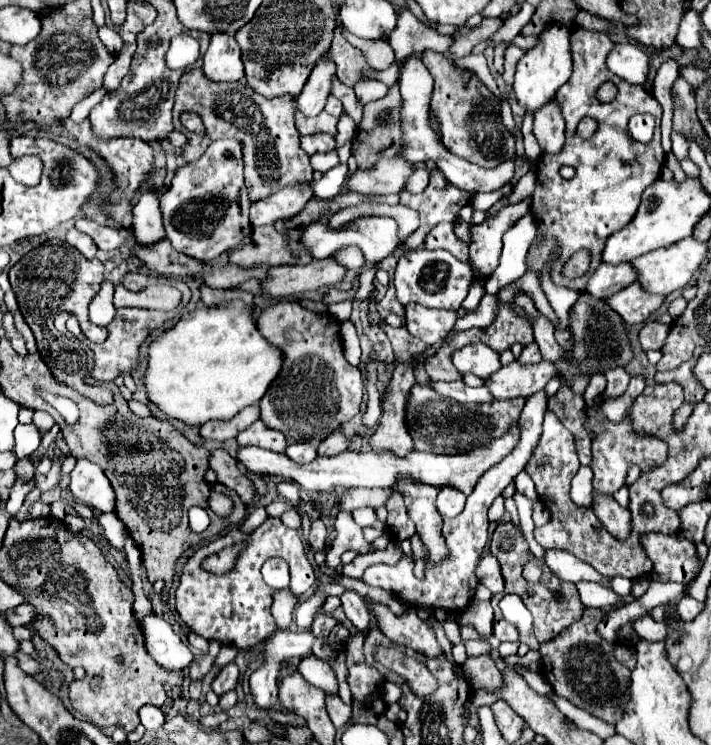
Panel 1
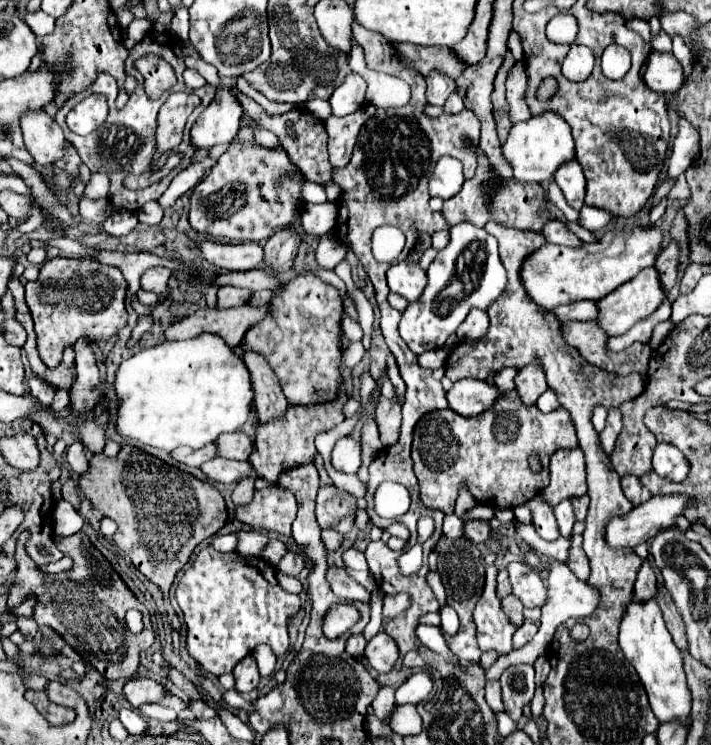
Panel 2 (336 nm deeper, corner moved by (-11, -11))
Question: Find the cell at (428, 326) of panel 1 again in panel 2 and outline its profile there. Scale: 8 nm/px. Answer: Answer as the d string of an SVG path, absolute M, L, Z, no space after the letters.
M471 309L467 319L459 325L459 337L465 341L479 341L481 337L485 337L489 329L489 317L487 311L479 311L479 309Z

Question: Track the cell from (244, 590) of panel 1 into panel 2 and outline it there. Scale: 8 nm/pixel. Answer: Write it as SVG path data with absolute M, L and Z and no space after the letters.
M205 547L199 551L193 565L183 573L181 581L175 589L177 603L183 611L185 625L187 625L187 651L189 655L209 673L223 675L231 673L233 667L253 653L253 649L259 643L271 645L277 657L283 657L289 649L289 635L287 635L287 619L289 615L297 613L301 609L299 595L287 593L279 587L275 579L275 569L267 567L267 573L261 573L259 567L251 567L247 557L241 557L239 553L219 553L211 547Z

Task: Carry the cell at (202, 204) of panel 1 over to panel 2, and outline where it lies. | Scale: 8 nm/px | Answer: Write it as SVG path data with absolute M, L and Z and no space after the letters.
M233 141L215 167L195 185L189 223L195 231L209 233L225 243L267 241L275 231L293 227L299 219L301 185L305 181L305 175L281 147Z

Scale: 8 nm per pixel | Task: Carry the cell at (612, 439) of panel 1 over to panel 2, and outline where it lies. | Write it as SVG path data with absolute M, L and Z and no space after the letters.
M643 561L643 567L637 575L637 581L635 581L635 595L639 599L649 599L653 597L657 591L657 585L655 585L655 573L649 565L649 561Z

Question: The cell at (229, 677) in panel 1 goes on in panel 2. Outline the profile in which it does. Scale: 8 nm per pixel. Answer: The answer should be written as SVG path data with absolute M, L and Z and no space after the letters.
M247 655L247 659L241 659L235 669L233 669L233 675L235 675L235 689L241 693L241 695L247 695L251 691L257 689L259 685L259 669L257 669L257 661L253 655Z

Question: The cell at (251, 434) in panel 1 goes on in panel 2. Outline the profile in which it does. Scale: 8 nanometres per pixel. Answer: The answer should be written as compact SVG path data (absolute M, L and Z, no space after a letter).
M243 431L223 433L219 435L215 445L217 445L217 457L225 457L225 459L247 461L249 455L253 453L253 441Z

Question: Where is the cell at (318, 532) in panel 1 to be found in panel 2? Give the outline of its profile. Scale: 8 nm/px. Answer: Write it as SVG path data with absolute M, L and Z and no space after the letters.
M323 485L317 495L315 513L321 529L333 529L345 535L351 531L355 523L357 499L335 485Z

